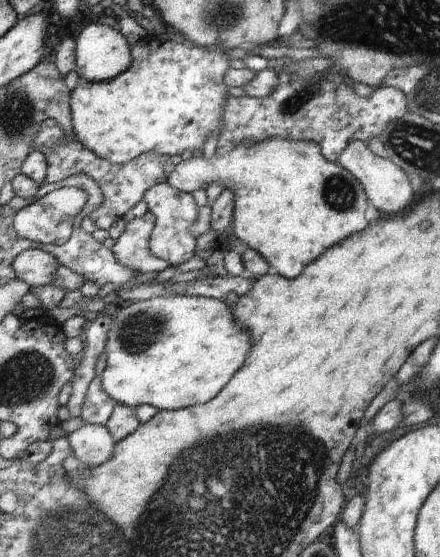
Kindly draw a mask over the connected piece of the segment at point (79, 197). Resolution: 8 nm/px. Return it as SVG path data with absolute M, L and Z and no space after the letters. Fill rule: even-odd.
M62 187L57 189L17 213L17 230L25 238L35 242L58 245L69 242L74 233L75 221L87 208L89 199L89 193L83 188Z

